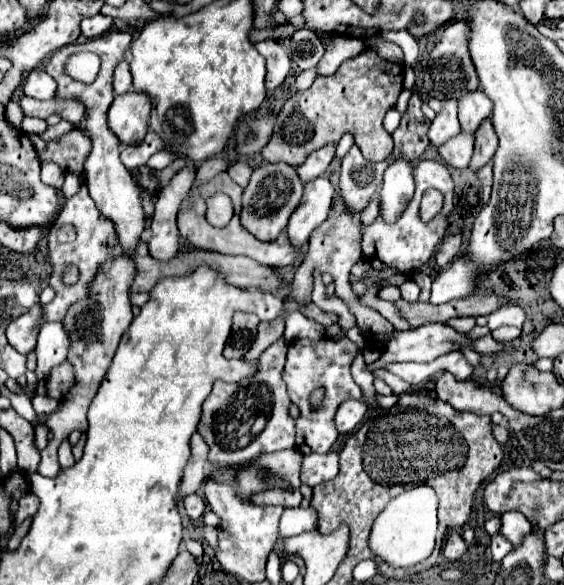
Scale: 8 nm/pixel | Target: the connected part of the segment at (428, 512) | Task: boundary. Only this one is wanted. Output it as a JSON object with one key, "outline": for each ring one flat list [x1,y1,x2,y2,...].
{"outline":[[417,486,393,498,387,508,377,516,371,534,369,548,391,568,409,568,433,552,435,546,435,530,437,530,437,496,429,486]]}

